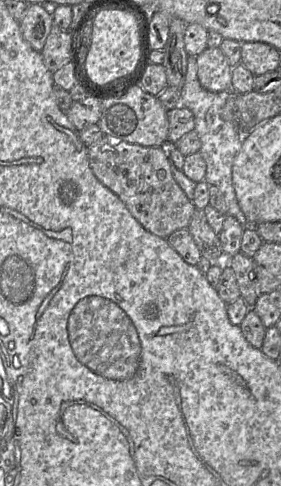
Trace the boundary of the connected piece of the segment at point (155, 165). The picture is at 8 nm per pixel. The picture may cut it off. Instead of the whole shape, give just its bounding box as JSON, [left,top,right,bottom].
[87,136,196,238]

